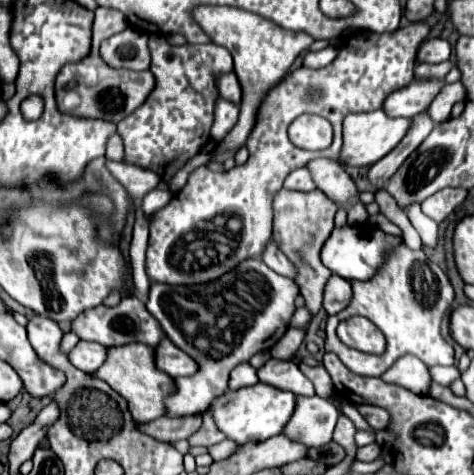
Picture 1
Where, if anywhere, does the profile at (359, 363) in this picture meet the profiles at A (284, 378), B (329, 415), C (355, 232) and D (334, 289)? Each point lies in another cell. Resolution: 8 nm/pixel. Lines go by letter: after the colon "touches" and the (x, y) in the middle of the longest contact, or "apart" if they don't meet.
A: apart
B: apart
C: touches (378, 267)
D: touches (347, 304)

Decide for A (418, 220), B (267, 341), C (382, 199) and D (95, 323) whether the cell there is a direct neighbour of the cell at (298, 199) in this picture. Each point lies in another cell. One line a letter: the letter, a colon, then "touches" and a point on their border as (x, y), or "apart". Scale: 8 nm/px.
A: apart
B: touches (296, 285)
C: apart
D: apart

